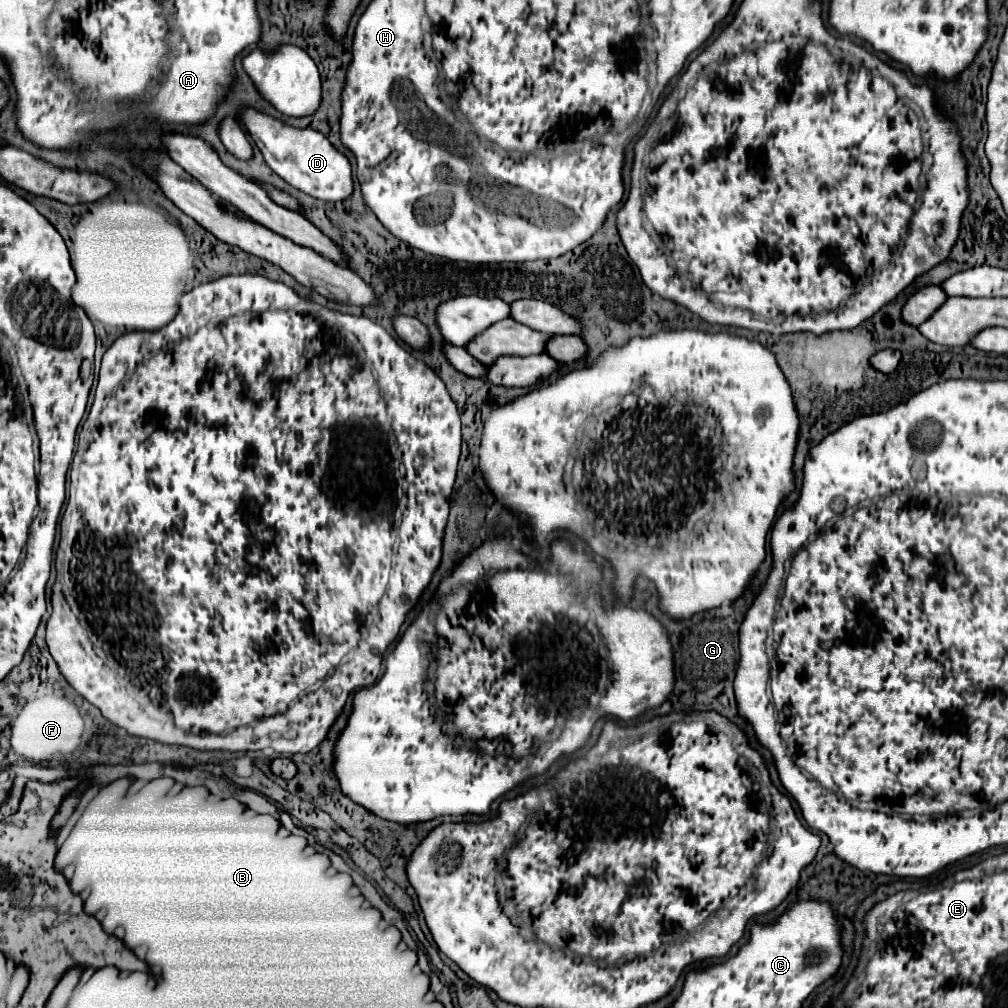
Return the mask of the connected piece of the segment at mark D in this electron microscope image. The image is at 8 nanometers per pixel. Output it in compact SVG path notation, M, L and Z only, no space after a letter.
M252 107L240 109L240 123L262 151L268 167L298 191L332 203L344 201L352 195L354 191L352 165L348 157L342 151L338 151L320 131L314 131L310 127L296 129L284 125L282 121L264 115Z

